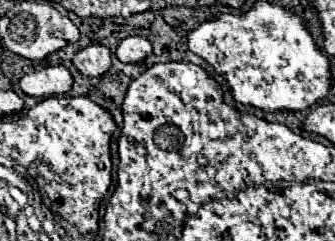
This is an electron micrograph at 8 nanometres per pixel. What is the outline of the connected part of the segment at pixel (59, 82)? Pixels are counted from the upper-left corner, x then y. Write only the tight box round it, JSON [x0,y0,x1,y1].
[20,66,72,96]

